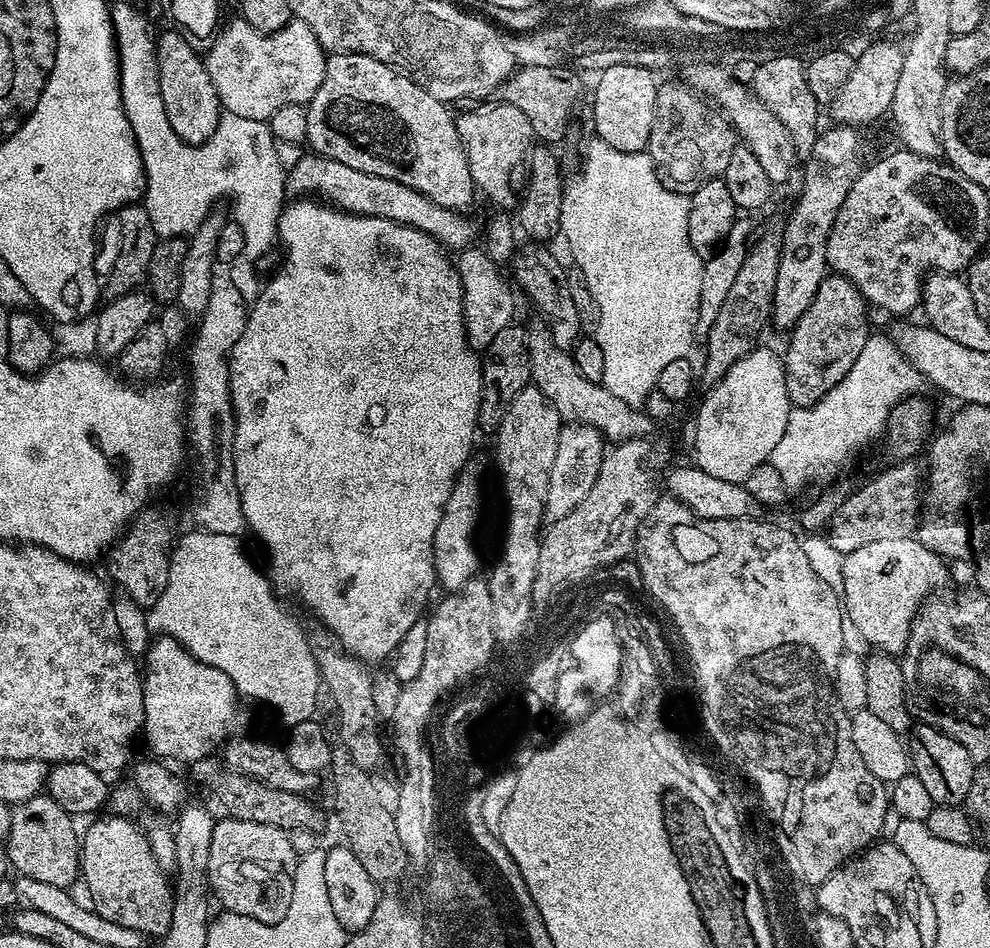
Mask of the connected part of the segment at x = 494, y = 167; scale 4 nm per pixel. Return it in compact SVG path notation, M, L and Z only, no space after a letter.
M480 102L477 108L472 108L469 112L464 112L461 116L455 117L458 138L464 147L466 162L470 166L470 178L477 189L480 188L496 203L495 207L500 210L512 210L517 207L517 193L512 193L512 175L516 172L516 167L523 165L527 161L534 147L534 133L530 126L530 118L510 102L504 104L488 104L492 102Z

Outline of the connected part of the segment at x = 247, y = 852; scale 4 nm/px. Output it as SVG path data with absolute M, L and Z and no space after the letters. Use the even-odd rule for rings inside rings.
M229 818L216 820L214 834L210 838L210 858L208 859L208 887L220 899L220 908L237 912L254 918L263 924L274 924L280 921L290 910L290 898L296 881L296 861L298 851L292 845L293 838L287 831L259 822L238 821Z

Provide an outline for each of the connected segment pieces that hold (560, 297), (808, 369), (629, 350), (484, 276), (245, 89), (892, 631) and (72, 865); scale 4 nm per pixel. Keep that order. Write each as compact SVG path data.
M536 242L529 243L527 246L529 248L521 247L519 249L519 251L517 251L514 259L511 261L511 264L510 264L510 267L512 267L513 274L516 275L517 281L515 280L515 283L518 285L518 288L519 288L518 283L520 283L521 290L524 291L526 295L528 295L529 302L532 303L534 307L536 307L536 312L538 315L540 315L537 317L539 317L539 319L543 322L543 324L546 327L548 327L548 329L550 330L550 334L554 338L554 346L558 346L564 352L571 352L572 347L574 347L574 345L576 345L576 343L578 343L578 341L580 341L580 338L582 335L582 329L580 327L580 319L578 318L578 310L574 306L574 297L570 294L570 286L568 285L568 273L566 271L565 265L563 265L563 266L560 265L559 258L556 257L555 254L552 253L550 249L548 249L551 247L541 246L539 243L536 243Z
M825 275L818 286L818 294L814 294L814 302L810 302L806 314L798 318L798 322L790 330L792 336L788 340L788 349L782 352L785 366L786 390L791 403L798 408L808 408L818 402L846 374L850 374L850 366L854 366L854 358L862 354L862 346L866 346L870 335L869 305L863 294L844 276Z
M594 136L591 139L584 148L584 161L580 164L580 177L573 184L571 181L564 189L560 230L562 240L568 243L568 248L572 251L571 263L586 278L586 286L590 286L590 294L594 294L594 302L598 302L600 307L600 317L598 318L598 326L594 330L594 339L598 342L598 346L602 346L604 388L610 390L610 394L614 394L614 398L620 398L626 404L640 406L643 405L647 396L656 390L658 374L662 374L662 370L667 364L687 360L693 355L691 353L692 343L695 342L696 331L698 331L704 260L701 253L696 252L694 246L690 246L690 234L688 233L689 197L666 190L666 186L662 186L662 182L658 182L654 162L649 158L647 151L623 152L622 150L614 150L614 146L610 146L600 137Z
M469 246L459 253L460 261L454 267L460 276L462 298L464 299L464 329L468 335L468 345L477 350L490 346L490 341L508 324L513 323L516 300L512 297L513 285L507 284L500 274L499 265L484 253L483 247Z
M243 18L235 19L219 29L218 35L207 45L208 54L203 57L205 68L209 71L220 99L221 109L227 114L238 114L238 118L268 122L271 121L274 110L282 110L282 106L307 106L314 94L318 94L318 86L322 86L324 71L328 65L324 47L320 45L314 30L310 30L306 22L293 18L282 30L263 33L254 30L254 26L250 26L250 22Z
M915 535L906 538L890 538L883 542L870 542L859 550L847 553L842 566L842 603L847 620L854 622L854 630L862 634L864 641L880 654L903 653L908 641L908 631L917 610L929 596L947 589L948 568L944 557L930 550Z
M41 794L23 800L22 803L15 805L11 809L12 817L10 818L10 834L6 841L6 851L8 854L8 863L21 876L29 876L30 878L38 878L38 882L47 882L50 886L58 886L59 888L69 888L72 884L77 883L80 876L80 841L78 828L74 825L74 817L66 810L62 810L62 806L58 806L58 802L54 802L51 796Z

